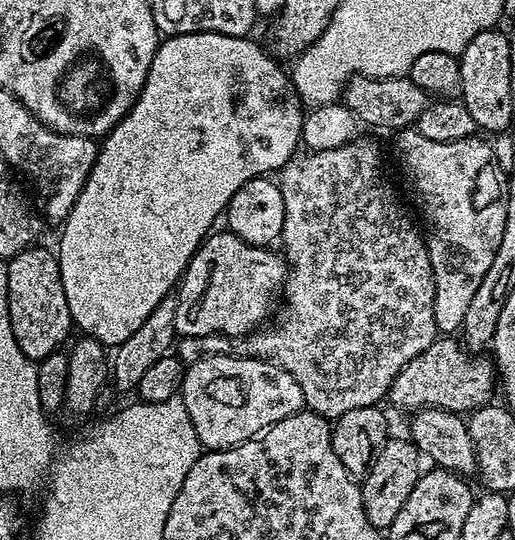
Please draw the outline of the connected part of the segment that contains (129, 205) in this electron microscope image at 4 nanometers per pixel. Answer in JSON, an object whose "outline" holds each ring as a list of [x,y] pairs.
{"outline":[[[196,32],[195,34],[183,34],[182,36],[170,36],[162,39],[157,45],[157,53],[153,56],[153,61],[149,67],[149,73],[145,79],[145,84],[141,88],[140,94],[137,95],[137,100],[134,102],[133,107],[129,109],[126,116],[117,123],[111,131],[100,141],[99,151],[97,154],[97,161],[93,163],[91,174],[87,178],[87,182],[83,186],[83,190],[79,194],[79,198],[75,202],[75,206],[71,210],[71,214],[65,219],[61,232],[61,252],[59,251],[59,263],[61,265],[61,281],[63,282],[63,290],[67,294],[67,306],[69,313],[73,315],[73,323],[79,329],[82,328],[86,337],[98,340],[99,343],[106,346],[118,346],[125,339],[131,338],[138,330],[141,323],[147,318],[150,311],[155,305],[155,297],[162,291],[161,284],[165,290],[172,289],[174,285],[181,279],[181,274],[184,272],[185,267],[189,264],[189,259],[197,253],[197,249],[201,246],[201,241],[206,236],[210,235],[213,223],[216,222],[217,216],[219,217],[224,213],[225,209],[229,207],[231,198],[239,190],[239,186],[243,186],[249,180],[254,180],[257,176],[262,174],[274,173],[280,169],[281,165],[298,151],[297,143],[302,143],[303,140],[303,108],[300,108],[298,97],[291,91],[291,80],[288,75],[285,76],[281,73],[280,68],[265,54],[264,50],[257,44],[252,44],[252,39],[242,38],[239,36],[224,36],[223,34],[215,34],[214,32]]]}

